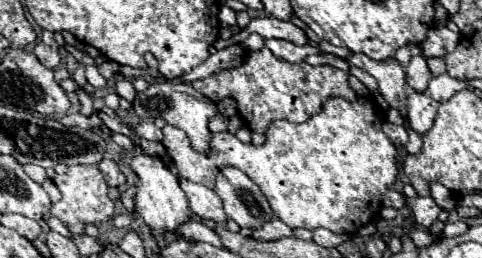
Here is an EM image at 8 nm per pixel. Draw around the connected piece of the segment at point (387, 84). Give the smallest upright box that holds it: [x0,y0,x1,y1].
[346,53,406,115]

